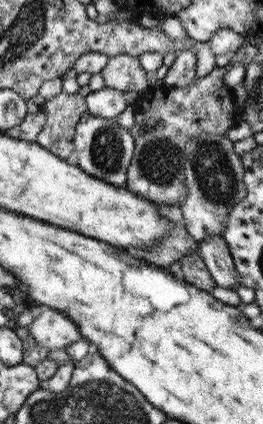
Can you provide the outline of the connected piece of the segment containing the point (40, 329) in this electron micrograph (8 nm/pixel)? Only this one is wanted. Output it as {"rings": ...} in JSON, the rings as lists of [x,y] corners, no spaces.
{"rings":[[[44,309],[28,326],[29,334],[39,347],[48,351],[65,349],[81,339],[79,329],[73,321],[67,319],[63,312]]]}

